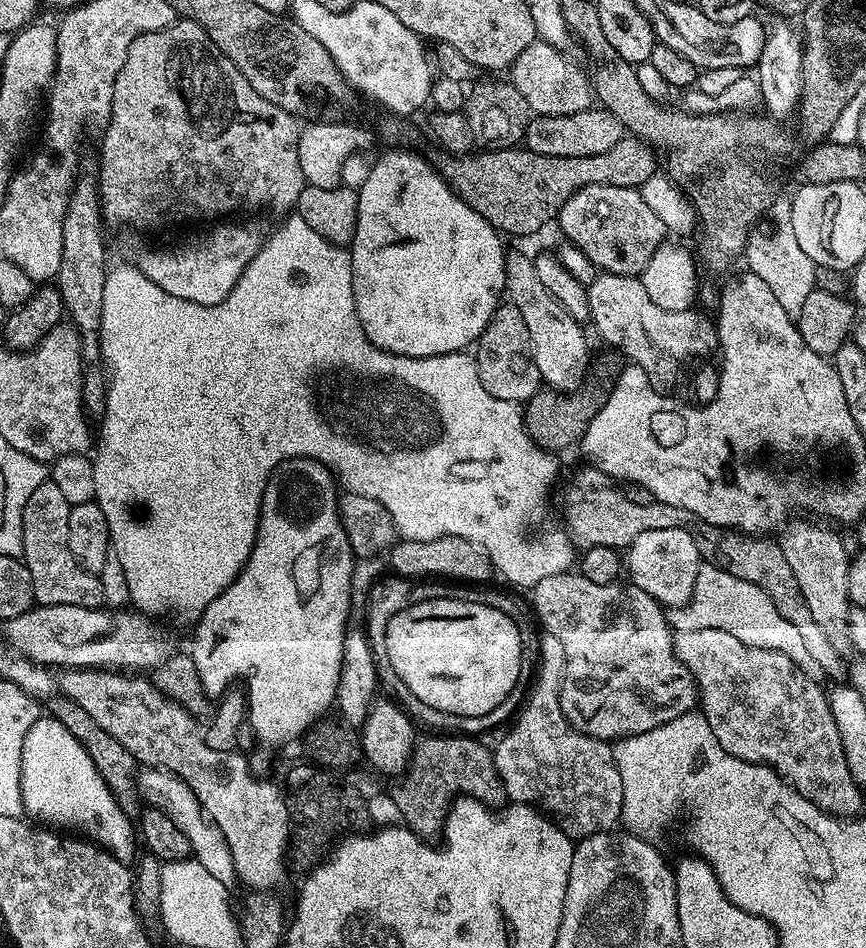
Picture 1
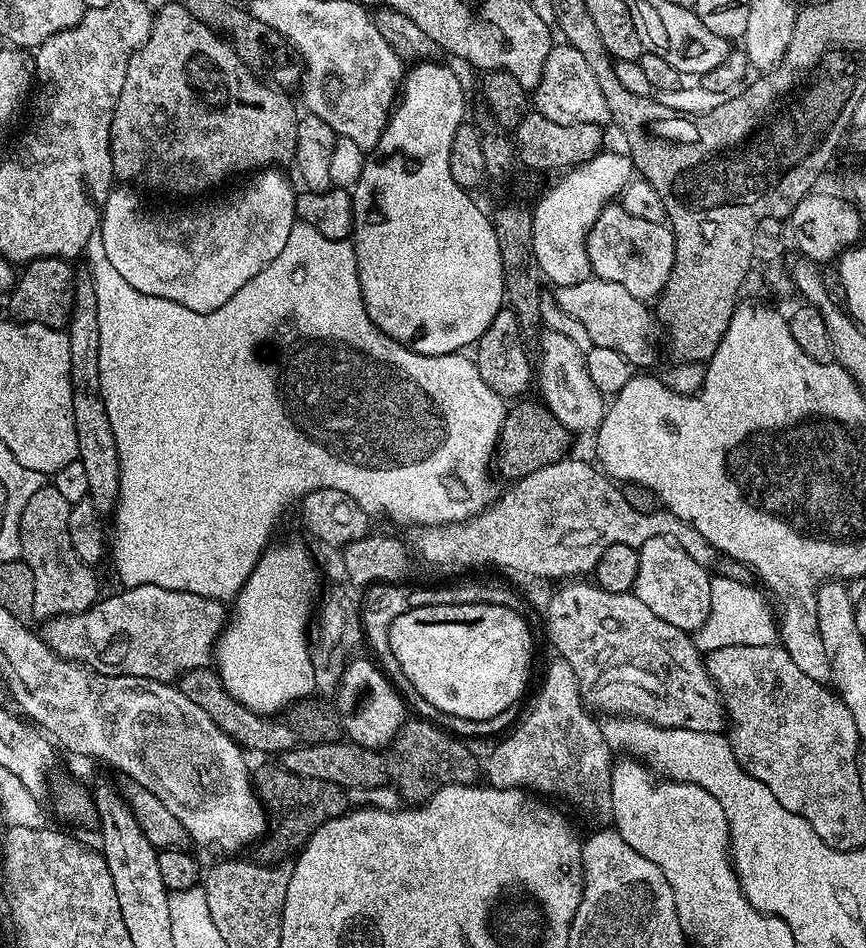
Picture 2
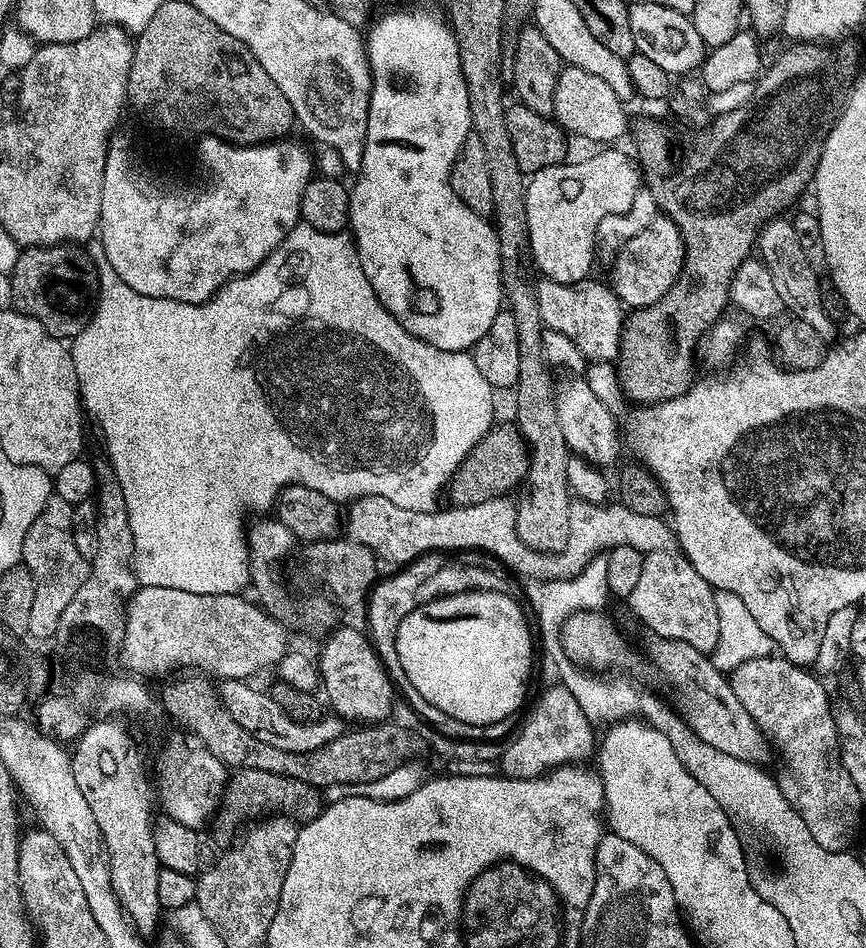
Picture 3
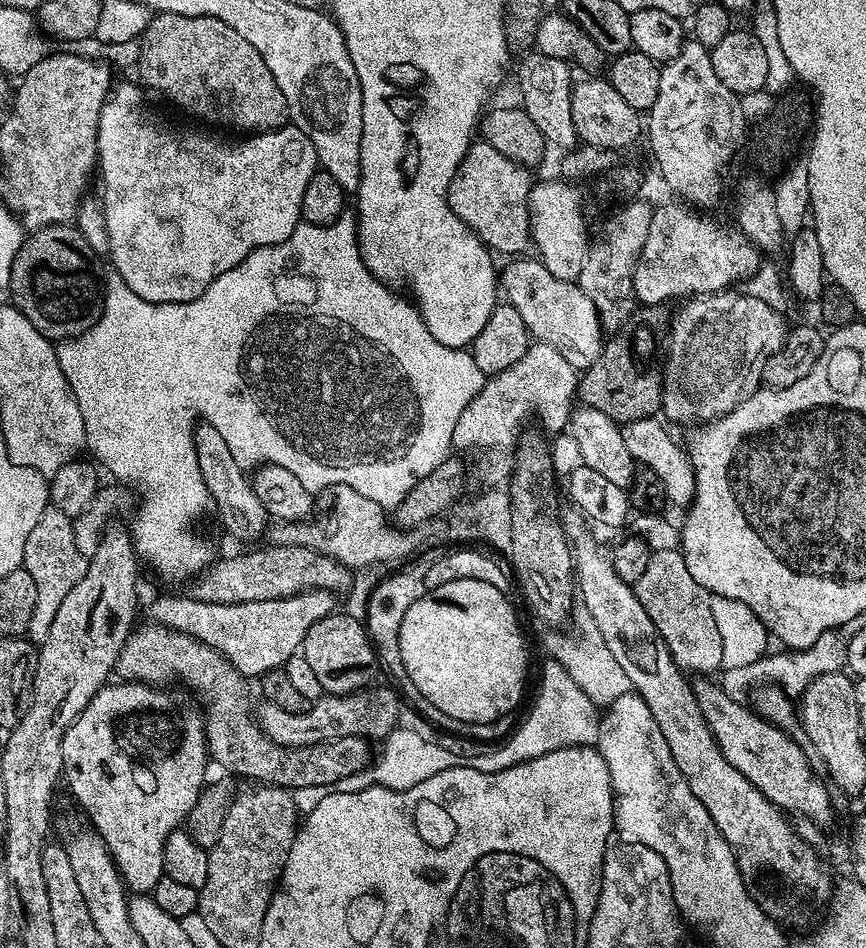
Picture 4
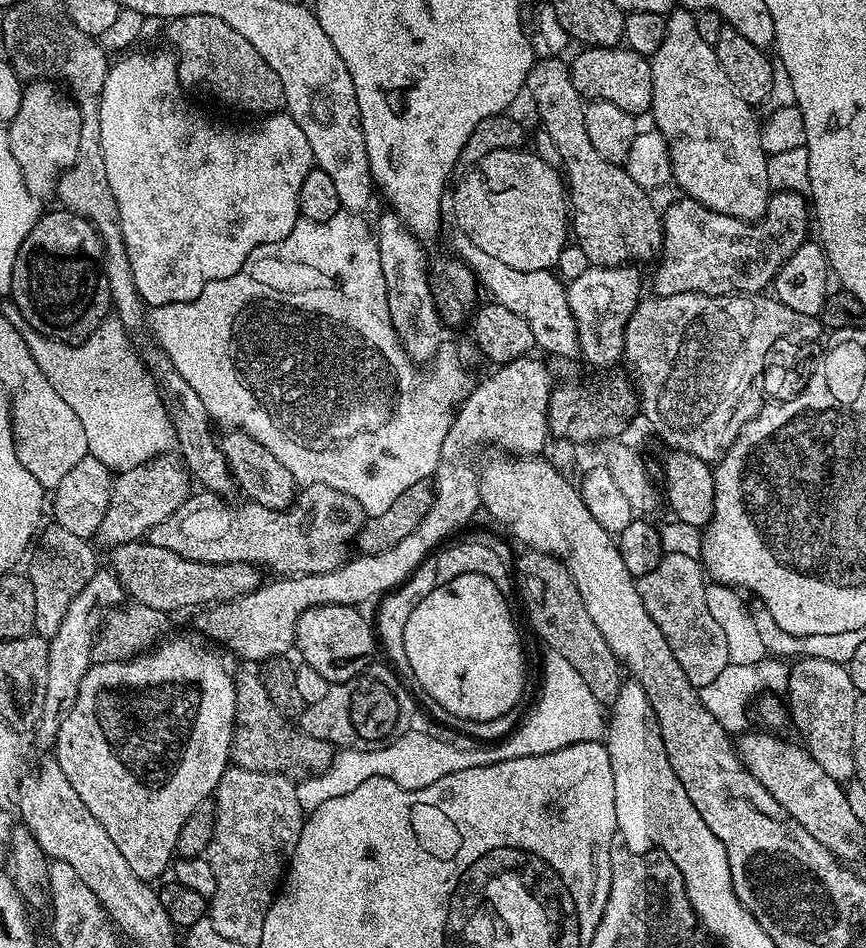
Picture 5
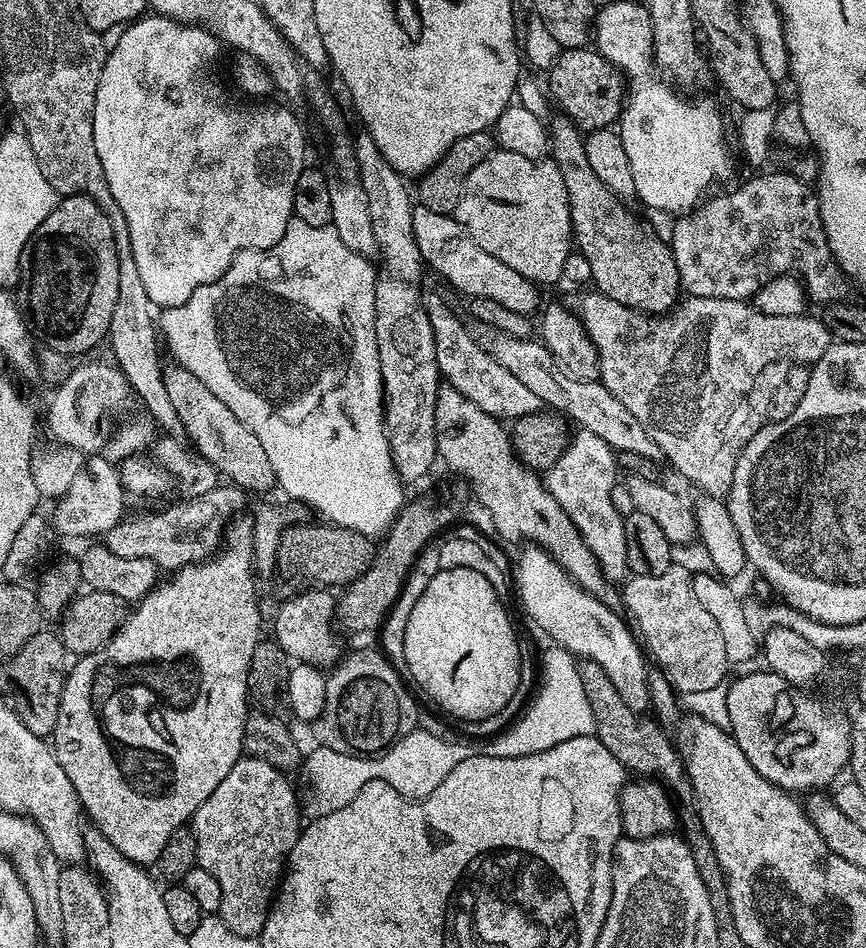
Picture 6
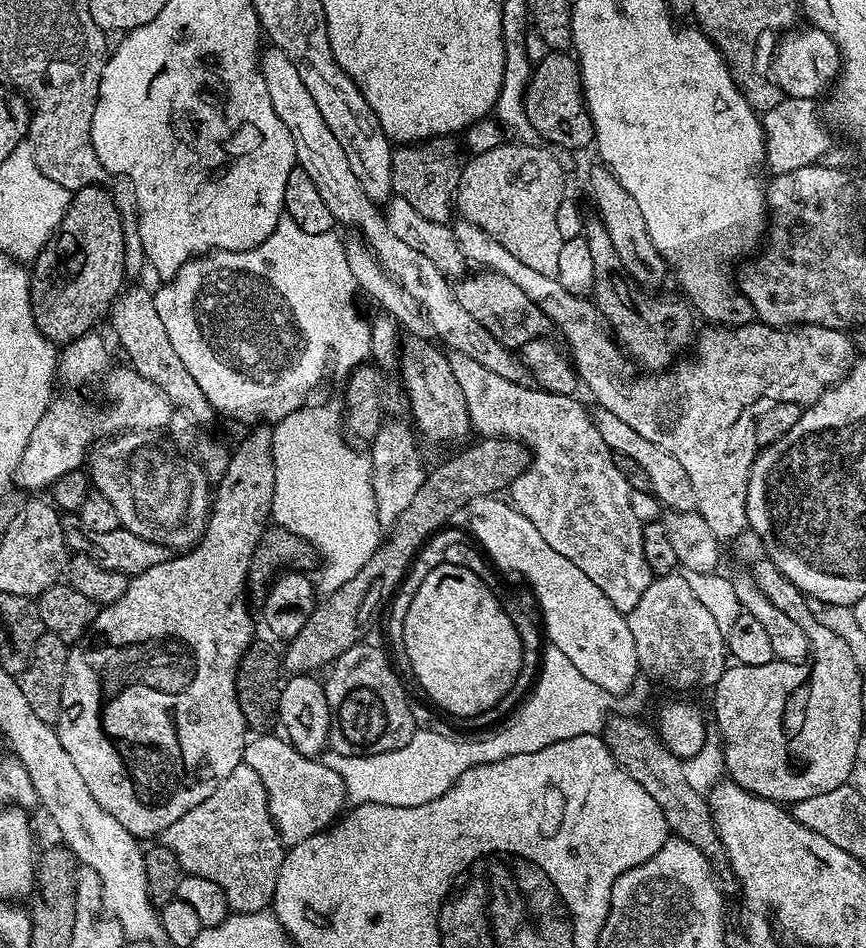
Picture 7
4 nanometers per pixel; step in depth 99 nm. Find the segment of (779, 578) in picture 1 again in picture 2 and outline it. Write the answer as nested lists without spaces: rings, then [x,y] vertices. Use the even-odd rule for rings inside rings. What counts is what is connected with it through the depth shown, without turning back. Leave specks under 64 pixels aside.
[[[560,459],[517,479],[511,485],[513,488],[501,500],[500,497],[493,499],[477,516],[471,516],[457,524],[417,527],[416,537],[410,540],[415,555],[422,556],[440,568],[480,568],[483,564],[497,564],[500,568],[509,568],[510,571],[521,572],[524,576],[545,576],[548,580],[563,581],[565,578],[583,577],[580,576],[583,572],[591,573],[598,558],[602,558],[602,550],[606,550],[606,546],[625,544],[639,549],[647,539],[666,538],[680,545],[702,567],[711,569],[712,564],[716,564],[715,575],[731,580],[749,579],[749,569],[737,560],[721,556],[710,546],[710,542],[706,542],[706,538],[702,538],[702,534],[698,534],[698,530],[694,530],[694,526],[682,522],[682,518],[667,510],[657,510],[654,513],[634,510],[624,499],[621,489],[595,463],[592,465],[584,460],[570,459]]]

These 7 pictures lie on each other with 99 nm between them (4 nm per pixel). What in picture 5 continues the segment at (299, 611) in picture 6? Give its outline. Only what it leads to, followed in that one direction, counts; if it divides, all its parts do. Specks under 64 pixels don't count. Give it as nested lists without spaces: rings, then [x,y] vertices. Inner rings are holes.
[[[321,604],[319,608],[306,610],[298,618],[296,627],[295,651],[300,651],[300,660],[308,664],[322,678],[326,678],[329,684],[341,684],[347,680],[353,680],[360,675],[369,664],[377,659],[376,648],[378,652],[378,636],[374,631],[373,625],[366,617],[360,613],[361,609],[356,606],[338,606],[337,604]]]

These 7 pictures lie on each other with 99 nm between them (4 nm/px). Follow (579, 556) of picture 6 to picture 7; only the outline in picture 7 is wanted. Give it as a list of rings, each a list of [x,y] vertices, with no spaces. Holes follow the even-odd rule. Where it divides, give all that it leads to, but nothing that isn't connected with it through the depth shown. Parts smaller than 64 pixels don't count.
[[[428,338],[405,339],[398,357],[398,372],[404,375],[404,392],[412,406],[411,423],[423,439],[425,436],[436,444],[448,444],[473,431],[462,398],[462,386],[458,386],[458,378],[454,378],[454,370],[443,347]]]

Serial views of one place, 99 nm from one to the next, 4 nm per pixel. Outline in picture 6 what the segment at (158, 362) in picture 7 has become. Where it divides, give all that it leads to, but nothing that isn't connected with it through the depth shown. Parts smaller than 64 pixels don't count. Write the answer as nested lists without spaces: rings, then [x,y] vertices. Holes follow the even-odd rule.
[[[178,363],[164,364],[164,381],[166,398],[170,398],[178,414],[178,422],[182,422],[183,435],[192,439],[191,447],[203,460],[212,463],[225,481],[231,482],[248,494],[268,492],[277,487],[276,471],[272,460],[266,458],[266,450],[262,450],[262,442],[258,442],[256,433],[236,417],[234,410],[230,410],[226,402],[221,402],[205,384],[194,378],[194,374],[190,374],[190,370]]]

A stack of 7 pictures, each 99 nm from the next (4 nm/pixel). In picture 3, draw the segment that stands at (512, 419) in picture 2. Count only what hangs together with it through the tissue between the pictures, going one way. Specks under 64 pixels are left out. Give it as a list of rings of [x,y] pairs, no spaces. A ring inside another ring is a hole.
[[[499,421],[488,429],[487,434],[471,448],[470,454],[456,468],[446,489],[446,496],[455,507],[478,505],[479,502],[511,493],[510,490],[519,483],[521,485],[527,475],[528,450],[519,428],[513,421]]]

